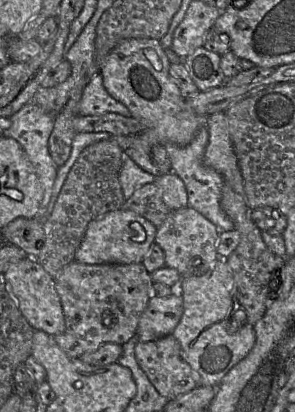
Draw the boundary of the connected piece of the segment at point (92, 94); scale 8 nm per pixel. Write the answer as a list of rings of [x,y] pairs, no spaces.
[[[98,73],[92,76],[84,88],[76,107],[76,116],[93,116],[105,113],[116,113],[125,117],[131,116],[125,105],[109,95],[103,85],[102,76]]]

